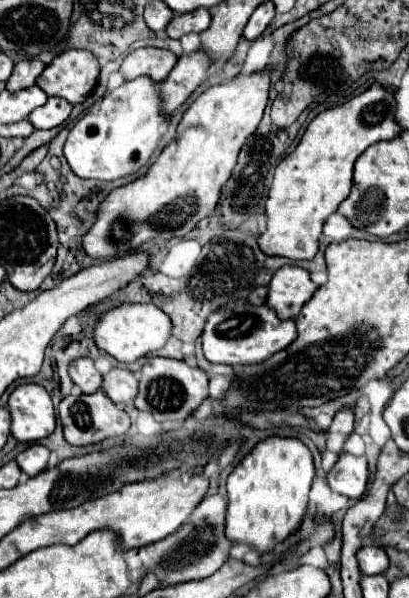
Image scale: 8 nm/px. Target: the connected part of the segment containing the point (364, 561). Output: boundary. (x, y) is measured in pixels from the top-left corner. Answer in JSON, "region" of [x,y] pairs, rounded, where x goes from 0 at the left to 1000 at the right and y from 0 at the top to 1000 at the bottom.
{"region":[[[902,910],[878,916],[873,923],[873,940],[878,940],[878,953],[883,960],[936,960],[946,953],[951,933],[941,926],[941,920],[922,910]]]}

